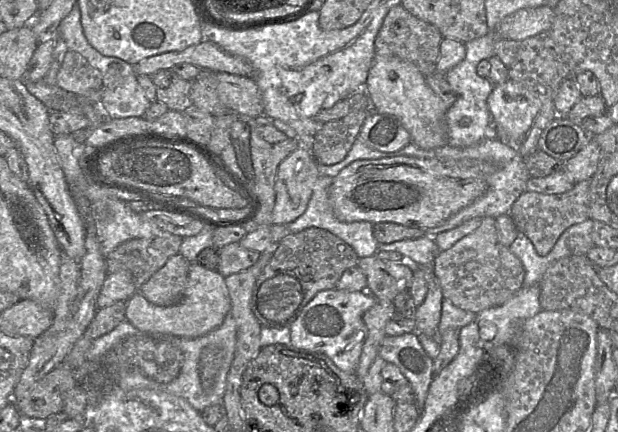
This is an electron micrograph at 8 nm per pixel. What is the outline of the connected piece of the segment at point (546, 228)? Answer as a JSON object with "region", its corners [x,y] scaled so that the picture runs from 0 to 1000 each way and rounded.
{"region":[[[956,414],[935,421],[922,442],[908,449],[850,440],[830,470],[825,498],[833,523],[859,556],[872,590],[885,590],[919,528],[953,507],[956,424]]]}

